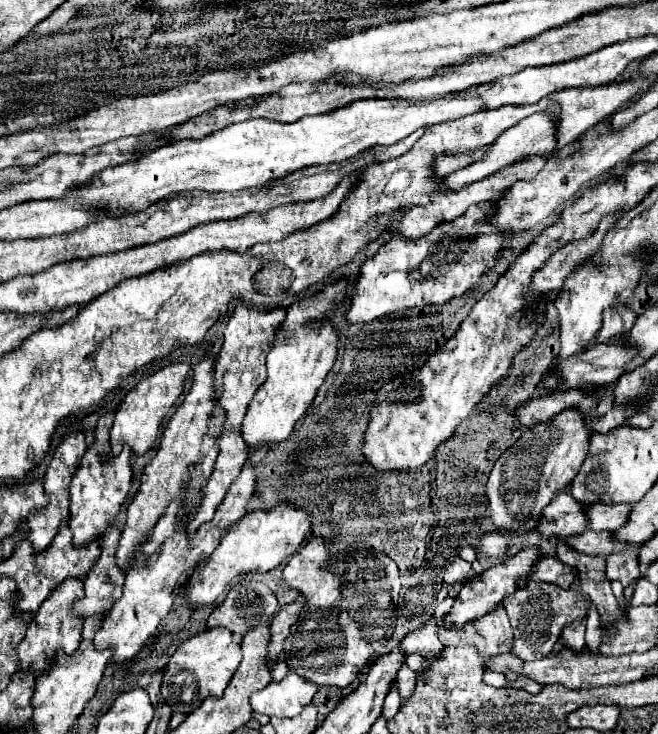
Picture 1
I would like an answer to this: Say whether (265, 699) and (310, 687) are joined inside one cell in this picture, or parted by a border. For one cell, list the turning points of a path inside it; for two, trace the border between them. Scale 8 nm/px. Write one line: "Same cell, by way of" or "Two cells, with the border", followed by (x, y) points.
Same cell, by way of (287, 693)

